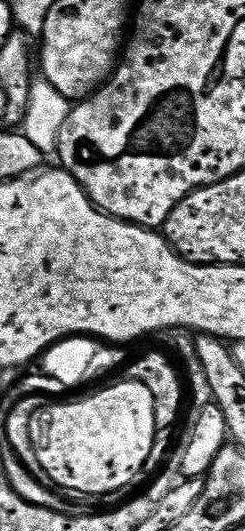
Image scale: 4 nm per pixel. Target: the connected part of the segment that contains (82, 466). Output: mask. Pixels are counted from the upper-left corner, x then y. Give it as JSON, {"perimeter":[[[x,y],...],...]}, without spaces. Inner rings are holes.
{"perimeter":[[[123,379],[121,383],[114,384],[95,396],[86,396],[71,404],[58,404],[51,410],[50,417],[46,420],[46,437],[43,440],[41,437],[38,448],[40,466],[44,466],[46,480],[51,485],[86,498],[106,496],[109,492],[118,492],[121,488],[128,487],[137,478],[138,471],[149,462],[150,455],[154,452],[154,439],[160,435],[152,390],[135,380]]]}

